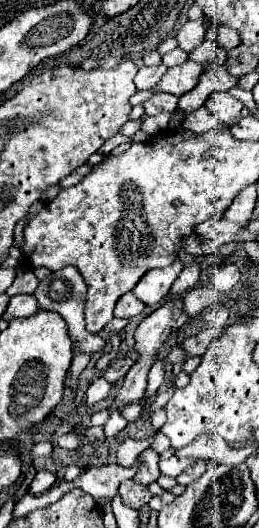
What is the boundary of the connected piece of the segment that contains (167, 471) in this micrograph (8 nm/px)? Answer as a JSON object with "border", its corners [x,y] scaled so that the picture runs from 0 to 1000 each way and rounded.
{"border":[[[660,864],[645,871],[614,871],[614,890],[622,890],[622,898],[676,905],[676,902],[691,902],[691,894],[730,886],[745,875],[761,875],[761,867],[683,867],[683,864]]]}

